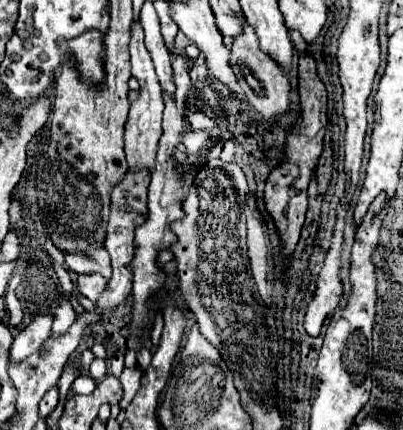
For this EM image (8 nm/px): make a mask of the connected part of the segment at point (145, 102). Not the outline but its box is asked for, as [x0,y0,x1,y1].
[124,23,164,169]

